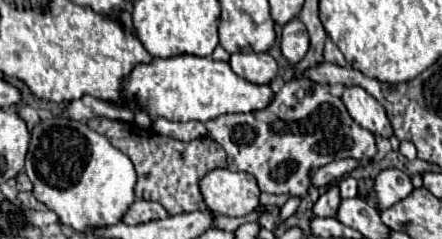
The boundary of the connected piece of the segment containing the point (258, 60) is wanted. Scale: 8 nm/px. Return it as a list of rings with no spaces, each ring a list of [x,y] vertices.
[[[233,53],[229,65],[251,83],[273,83],[277,77],[277,63],[269,53]]]

